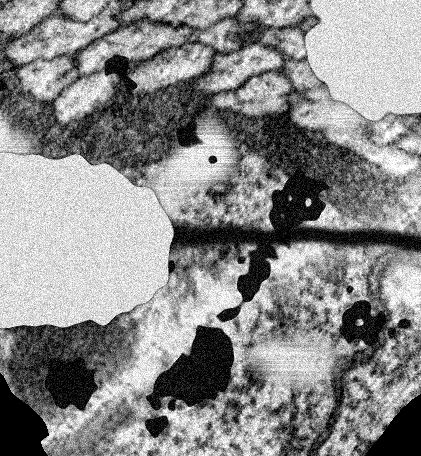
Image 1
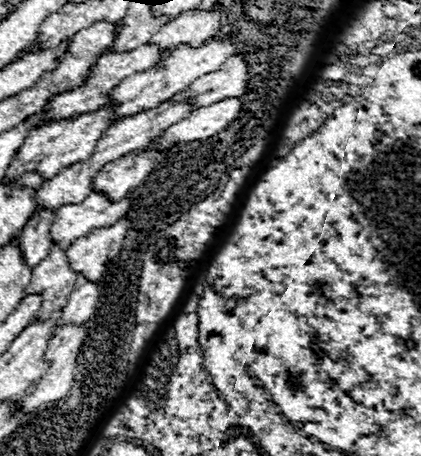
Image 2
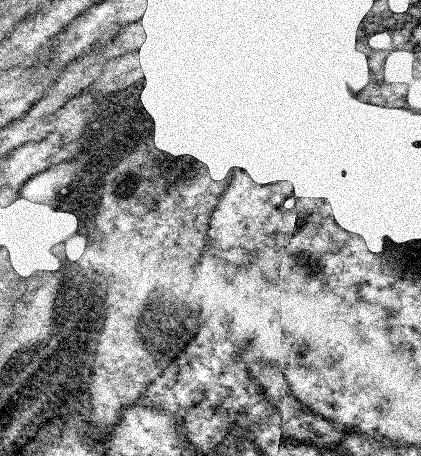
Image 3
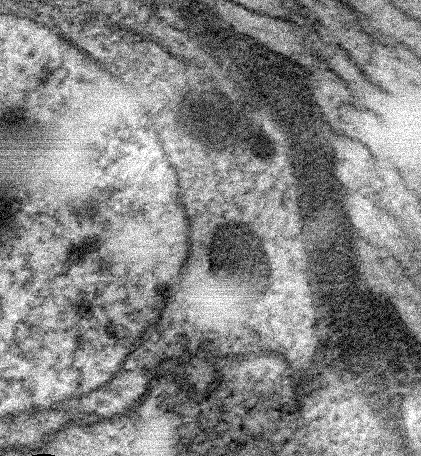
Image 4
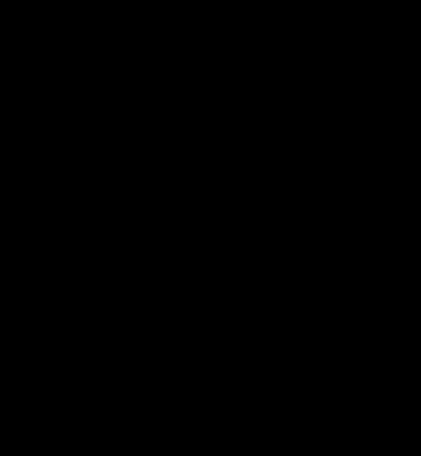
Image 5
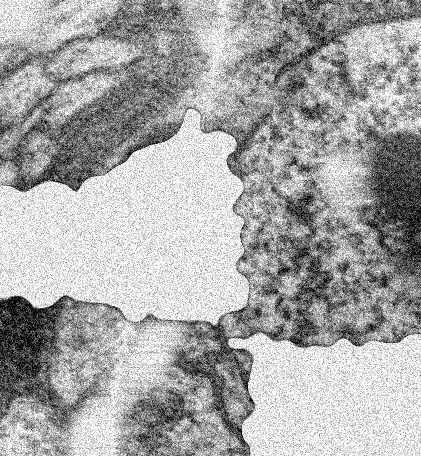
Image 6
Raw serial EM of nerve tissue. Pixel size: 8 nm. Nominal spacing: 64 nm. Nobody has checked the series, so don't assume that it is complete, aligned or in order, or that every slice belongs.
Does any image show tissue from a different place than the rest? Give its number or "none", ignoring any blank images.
none

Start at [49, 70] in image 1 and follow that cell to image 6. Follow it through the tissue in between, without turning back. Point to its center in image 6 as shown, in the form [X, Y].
[106, 54]

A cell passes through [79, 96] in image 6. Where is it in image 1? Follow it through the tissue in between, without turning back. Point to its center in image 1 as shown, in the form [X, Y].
[82, 98]

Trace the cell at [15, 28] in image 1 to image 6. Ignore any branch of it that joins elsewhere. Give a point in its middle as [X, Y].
[84, 15]

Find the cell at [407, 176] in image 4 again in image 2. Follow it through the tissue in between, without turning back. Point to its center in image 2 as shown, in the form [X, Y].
[37, 240]

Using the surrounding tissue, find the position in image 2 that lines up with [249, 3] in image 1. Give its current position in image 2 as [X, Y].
[36, 173]

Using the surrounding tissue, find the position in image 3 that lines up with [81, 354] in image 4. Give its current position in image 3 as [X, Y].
[331, 374]

